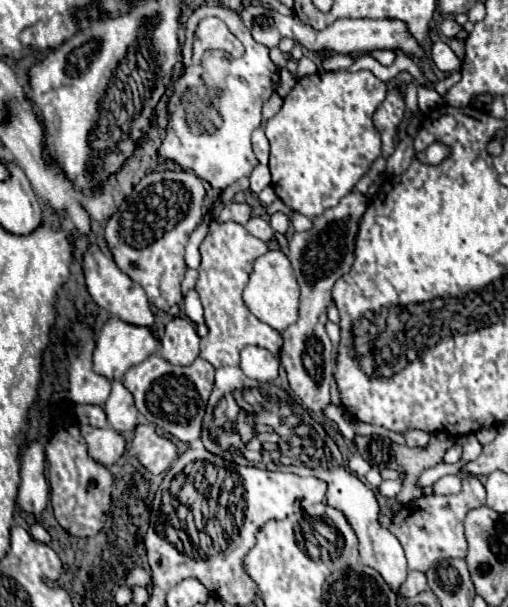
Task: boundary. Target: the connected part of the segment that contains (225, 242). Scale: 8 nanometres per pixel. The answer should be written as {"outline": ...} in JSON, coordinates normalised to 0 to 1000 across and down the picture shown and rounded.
{"outline":[[[419,361],[411,367],[407,387],[400,400],[392,404],[396,414],[396,437],[388,443],[388,483],[396,489],[400,509],[404,509],[404,532],[411,549],[396,558],[396,591],[411,595],[423,608],[427,605],[467,605],[470,601],[470,582],[486,568],[506,568],[518,575],[530,575],[533,582],[549,582],[557,568],[557,555],[545,542],[530,539],[526,532],[514,532],[494,519],[494,512],[482,506],[474,483],[490,460],[490,443],[498,443],[498,433],[506,423],[530,414],[526,400],[486,384],[486,377],[474,367],[447,364],[435,367]]]}

